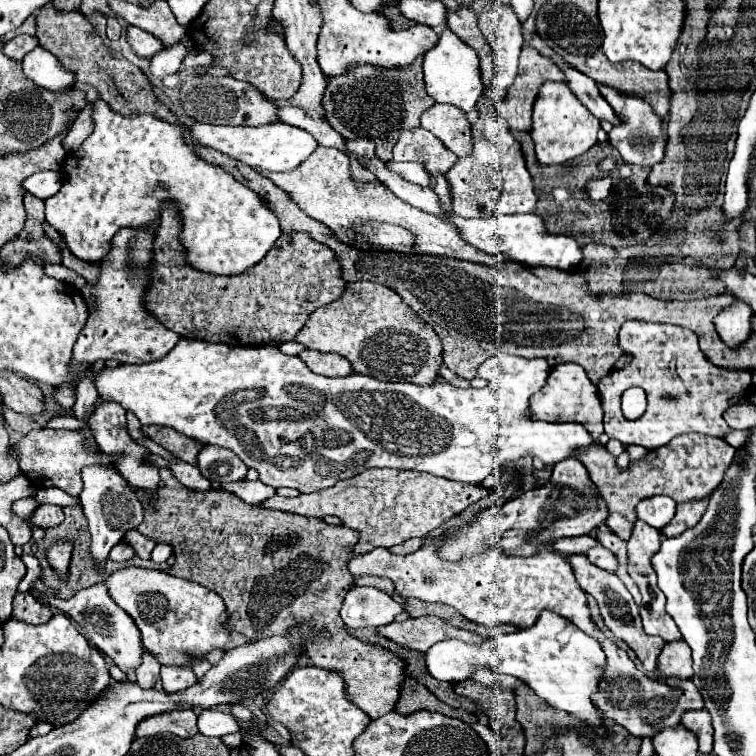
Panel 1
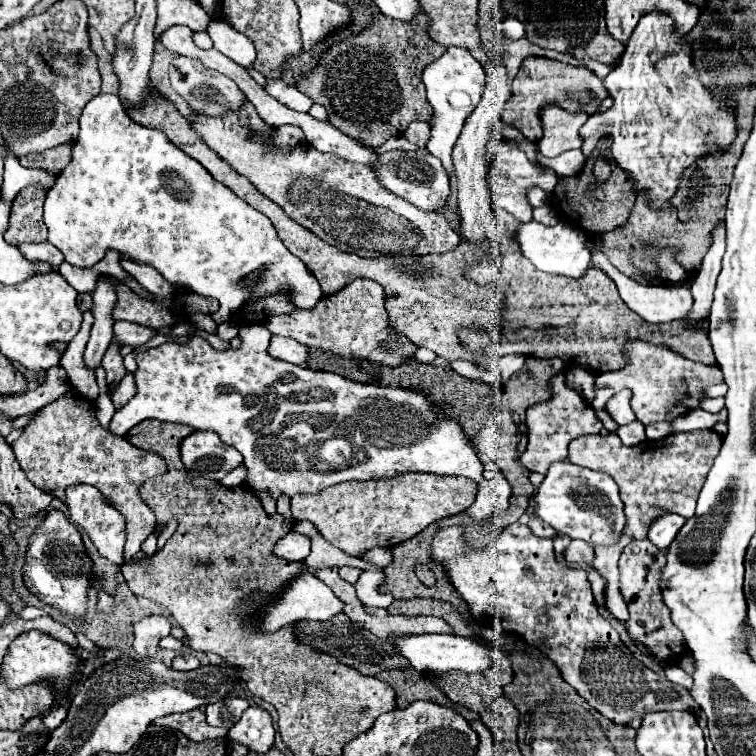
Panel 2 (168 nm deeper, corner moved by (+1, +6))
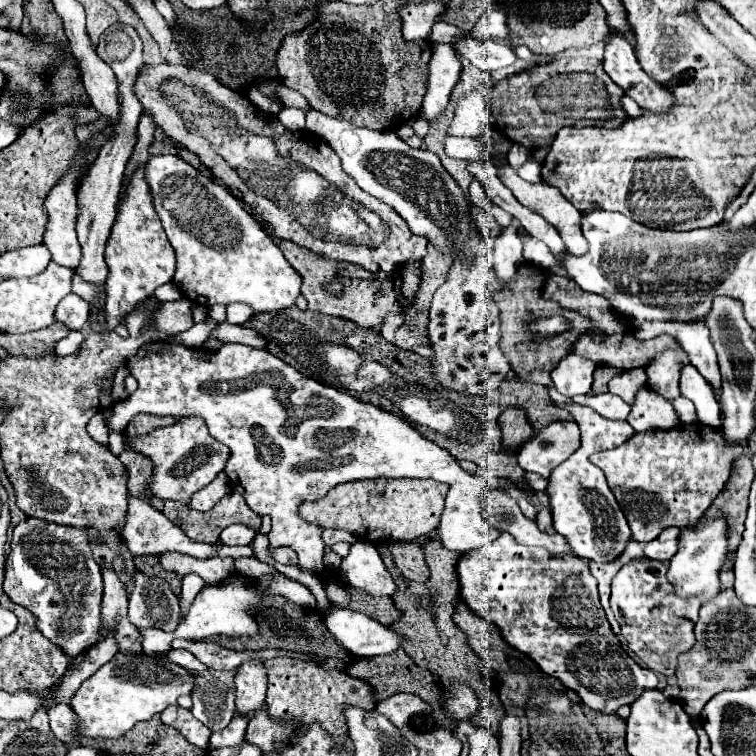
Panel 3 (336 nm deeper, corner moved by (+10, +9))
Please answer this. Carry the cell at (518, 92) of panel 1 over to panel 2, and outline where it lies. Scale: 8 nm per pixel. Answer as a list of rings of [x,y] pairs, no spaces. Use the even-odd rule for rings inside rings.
[[[527,58],[523,62],[523,66],[521,66],[521,72],[513,80],[513,96],[511,96],[509,104],[507,104],[507,118],[505,118],[505,122],[515,126],[529,140],[537,142],[541,138],[541,134],[537,134],[537,130],[541,126],[539,124],[541,108],[545,108],[549,104],[557,104],[559,108],[565,108],[565,110],[569,110],[573,114],[585,112],[585,114],[591,116],[591,114],[599,112],[601,102],[607,96],[609,96],[609,92],[605,92],[605,86],[601,84],[601,78],[597,78],[585,66],[575,68],[575,66],[563,64],[563,62],[557,62],[557,60]]]

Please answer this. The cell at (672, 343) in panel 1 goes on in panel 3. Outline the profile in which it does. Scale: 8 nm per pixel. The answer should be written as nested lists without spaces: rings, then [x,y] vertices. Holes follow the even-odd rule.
[[[638,367],[638,369],[632,369],[632,371],[622,371],[608,383],[608,391],[622,397],[628,405],[634,405],[636,393],[646,389],[646,387],[648,387],[646,367]]]

